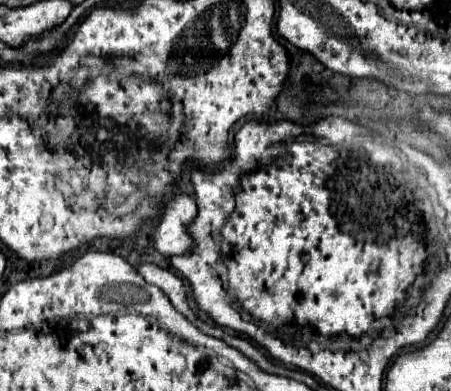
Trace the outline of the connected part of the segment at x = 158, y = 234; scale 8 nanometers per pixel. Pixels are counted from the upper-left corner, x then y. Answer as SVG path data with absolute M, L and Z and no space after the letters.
M190 193L174 195L164 213L160 223L152 231L154 249L162 255L184 255L192 247L192 239L188 235L188 225L194 221L198 213L196 201Z

